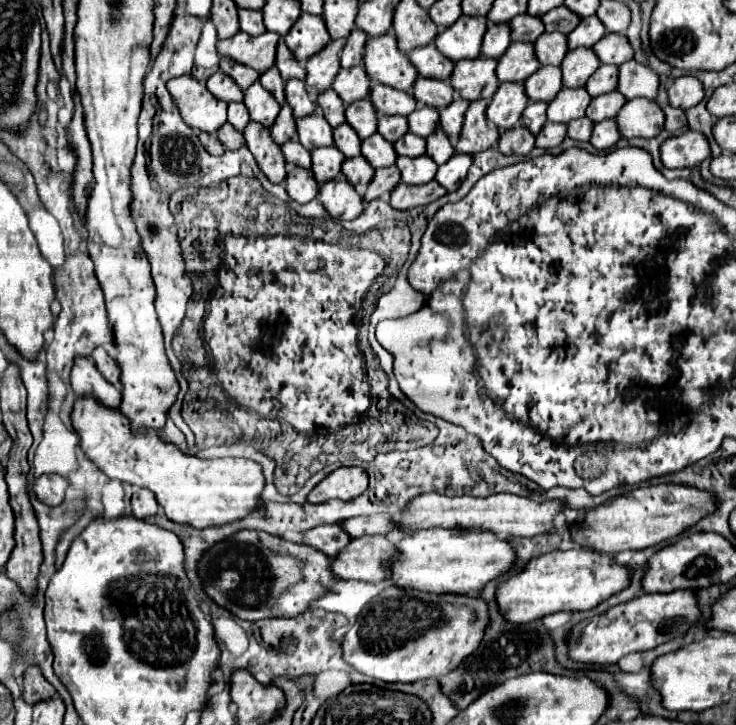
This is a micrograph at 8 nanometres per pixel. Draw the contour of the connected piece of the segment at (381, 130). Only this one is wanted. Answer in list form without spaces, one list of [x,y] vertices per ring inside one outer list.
[[[378,118],[378,134],[382,134],[388,142],[396,142],[396,138],[402,138],[408,132],[406,118]]]

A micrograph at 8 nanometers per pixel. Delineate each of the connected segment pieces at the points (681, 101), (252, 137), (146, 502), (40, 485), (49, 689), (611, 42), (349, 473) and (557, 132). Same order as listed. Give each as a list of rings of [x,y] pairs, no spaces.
[[[680,76],[668,88],[668,102],[672,108],[688,110],[696,106],[702,98],[704,98],[704,88],[700,86],[700,82],[696,82],[694,76]]]
[[[248,122],[244,128],[244,142],[252,156],[256,158],[256,164],[264,172],[264,176],[272,184],[284,182],[284,156],[280,154],[280,146],[274,146],[270,138],[270,130],[260,126],[258,122]]]
[[[138,488],[134,494],[132,494],[132,514],[136,518],[148,518],[148,516],[154,516],[158,512],[158,502],[154,498],[154,494],[146,488]]]
[[[44,474],[34,480],[32,492],[40,502],[44,502],[48,506],[58,506],[64,500],[66,488],[68,488],[66,478],[58,476],[58,474]]]
[[[28,666],[28,670],[22,676],[22,698],[26,704],[38,704],[42,700],[54,698],[56,690],[52,684],[44,680],[40,670],[36,666]]]
[[[604,34],[594,46],[594,54],[600,58],[602,64],[624,64],[632,60],[632,48],[626,36],[622,34]]]
[[[338,468],[330,472],[308,494],[308,502],[326,502],[332,498],[350,500],[368,488],[368,474],[362,468]]]
[[[546,122],[542,126],[542,130],[536,134],[536,148],[542,148],[542,150],[550,150],[550,148],[556,148],[558,144],[562,144],[562,140],[566,138],[564,134],[566,126],[556,126],[552,122]]]

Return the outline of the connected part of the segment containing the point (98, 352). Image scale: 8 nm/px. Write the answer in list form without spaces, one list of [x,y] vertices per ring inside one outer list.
[[[96,348],[94,354],[92,354],[92,360],[94,360],[96,368],[100,370],[100,374],[102,374],[108,382],[112,382],[114,386],[120,384],[120,368],[118,368],[118,364],[106,354],[104,348]]]

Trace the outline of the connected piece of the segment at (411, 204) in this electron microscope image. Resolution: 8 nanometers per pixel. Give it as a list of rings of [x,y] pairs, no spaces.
[[[434,180],[426,182],[426,184],[420,184],[420,186],[398,184],[392,190],[390,206],[394,210],[410,210],[410,208],[416,208],[416,206],[426,206],[426,204],[442,198],[444,194],[446,194],[446,190]]]

